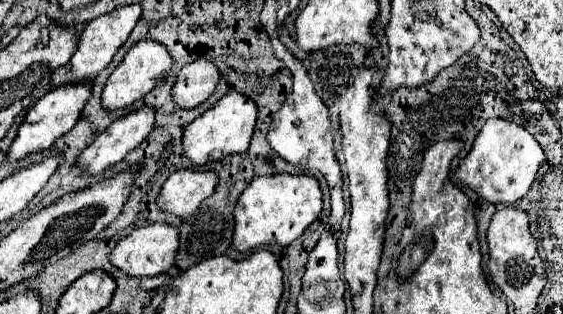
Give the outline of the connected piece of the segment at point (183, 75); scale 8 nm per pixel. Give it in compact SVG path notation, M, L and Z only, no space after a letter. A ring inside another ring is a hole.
M205 58L185 64L173 86L173 102L181 108L195 108L205 102L217 88L221 74L217 66Z

